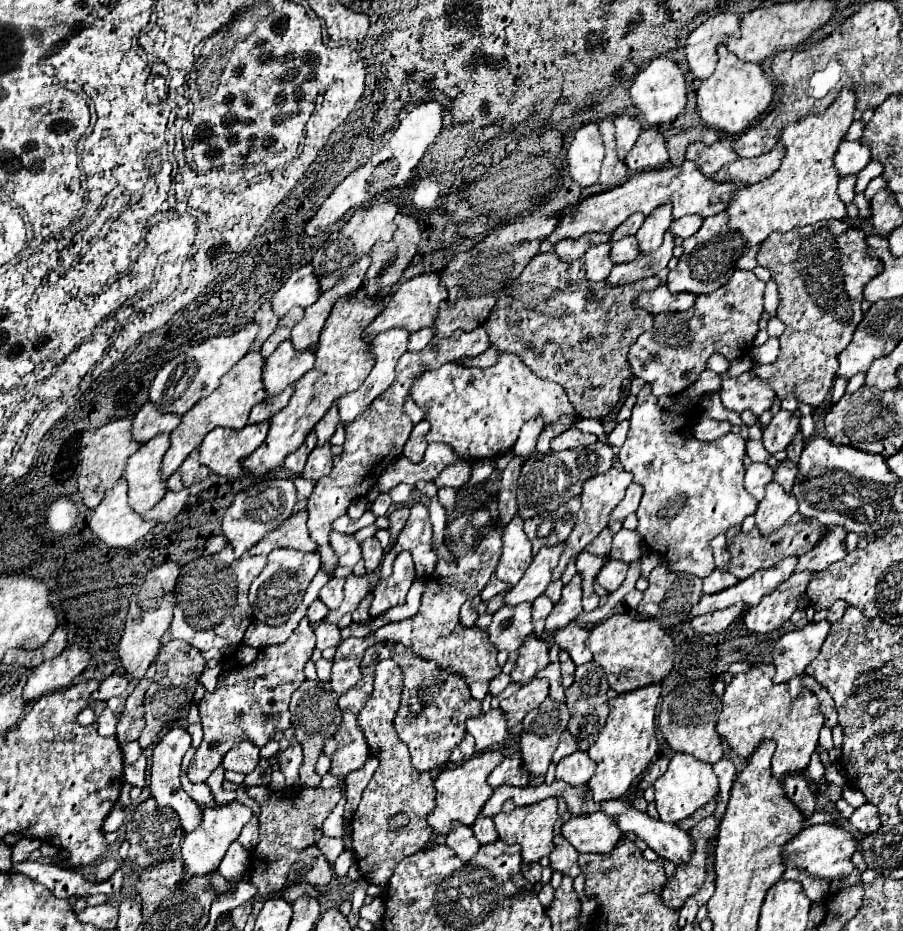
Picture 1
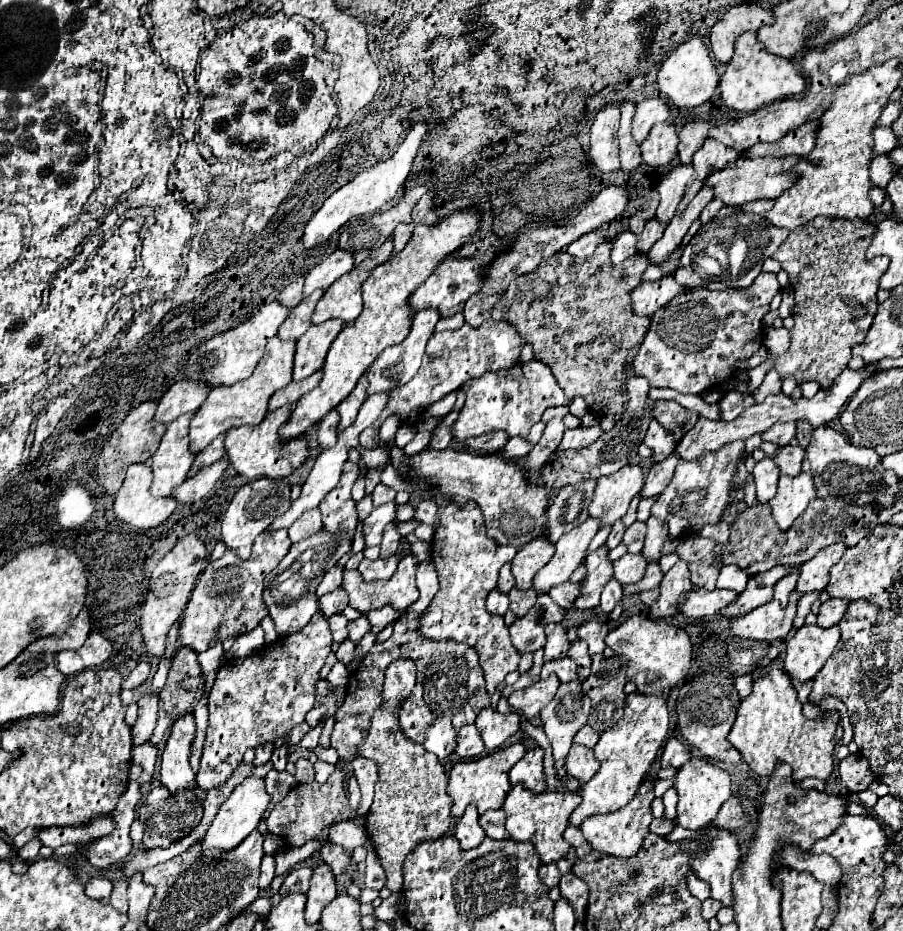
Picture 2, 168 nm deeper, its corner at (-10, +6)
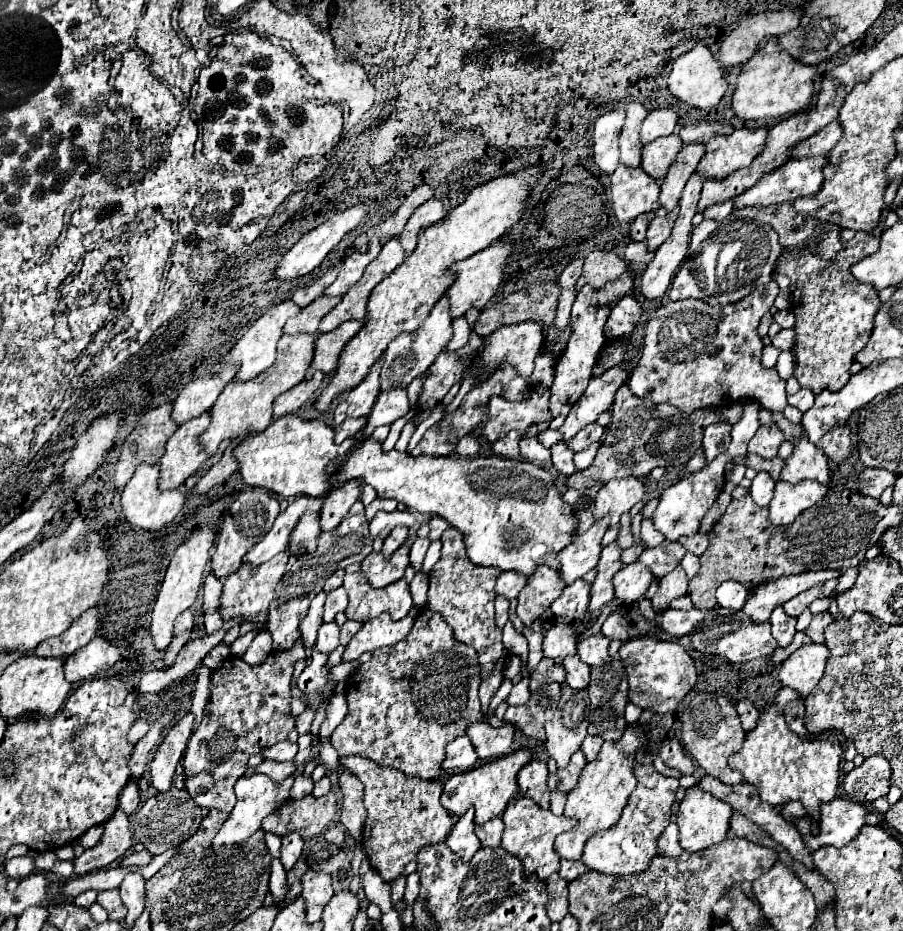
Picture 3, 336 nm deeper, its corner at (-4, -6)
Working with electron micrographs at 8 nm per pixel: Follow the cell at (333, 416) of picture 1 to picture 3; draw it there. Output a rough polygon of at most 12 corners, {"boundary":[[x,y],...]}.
{"boundary":[[376,360],[366,378],[342,396],[334,410],[334,424],[368,416],[380,394]]}

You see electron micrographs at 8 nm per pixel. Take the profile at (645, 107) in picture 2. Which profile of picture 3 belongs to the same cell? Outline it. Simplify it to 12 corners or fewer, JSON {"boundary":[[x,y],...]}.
{"boundary":[[652,110],[642,124],[642,144],[678,130],[674,110]]}

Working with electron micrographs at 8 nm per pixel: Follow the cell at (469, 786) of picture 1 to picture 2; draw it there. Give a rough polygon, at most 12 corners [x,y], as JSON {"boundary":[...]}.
{"boundary":[[510,744],[448,772],[452,816],[502,808],[508,770],[524,756]]}

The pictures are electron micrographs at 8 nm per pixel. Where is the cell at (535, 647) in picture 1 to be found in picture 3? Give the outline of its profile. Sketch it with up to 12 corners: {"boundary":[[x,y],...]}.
{"boundary":[[556,624],[546,632],[544,656],[562,664],[576,654],[576,628]]}

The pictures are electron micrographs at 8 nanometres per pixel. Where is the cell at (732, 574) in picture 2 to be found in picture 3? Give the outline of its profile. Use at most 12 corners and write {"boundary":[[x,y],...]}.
{"boundary":[[734,580],[716,590],[718,604],[742,610],[748,588]]}

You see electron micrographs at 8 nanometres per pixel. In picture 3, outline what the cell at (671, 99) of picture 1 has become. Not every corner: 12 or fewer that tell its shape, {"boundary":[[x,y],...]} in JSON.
{"boundary":[[706,42],[674,62],[668,88],[710,110],[728,90],[728,72]]}

